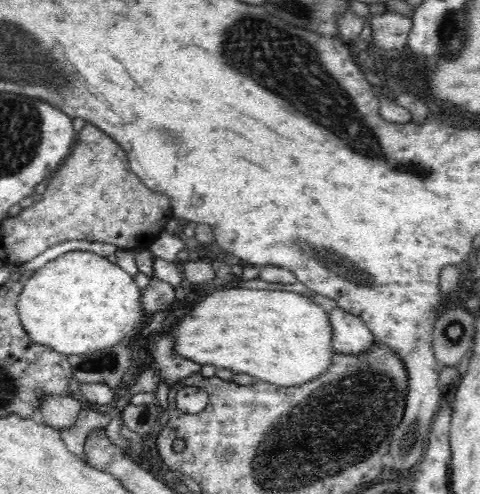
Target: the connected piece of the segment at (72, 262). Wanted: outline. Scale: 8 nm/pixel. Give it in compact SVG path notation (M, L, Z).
M69 251L25 277L18 311L24 331L36 344L66 357L116 347L143 322L142 290L117 264L90 251Z

